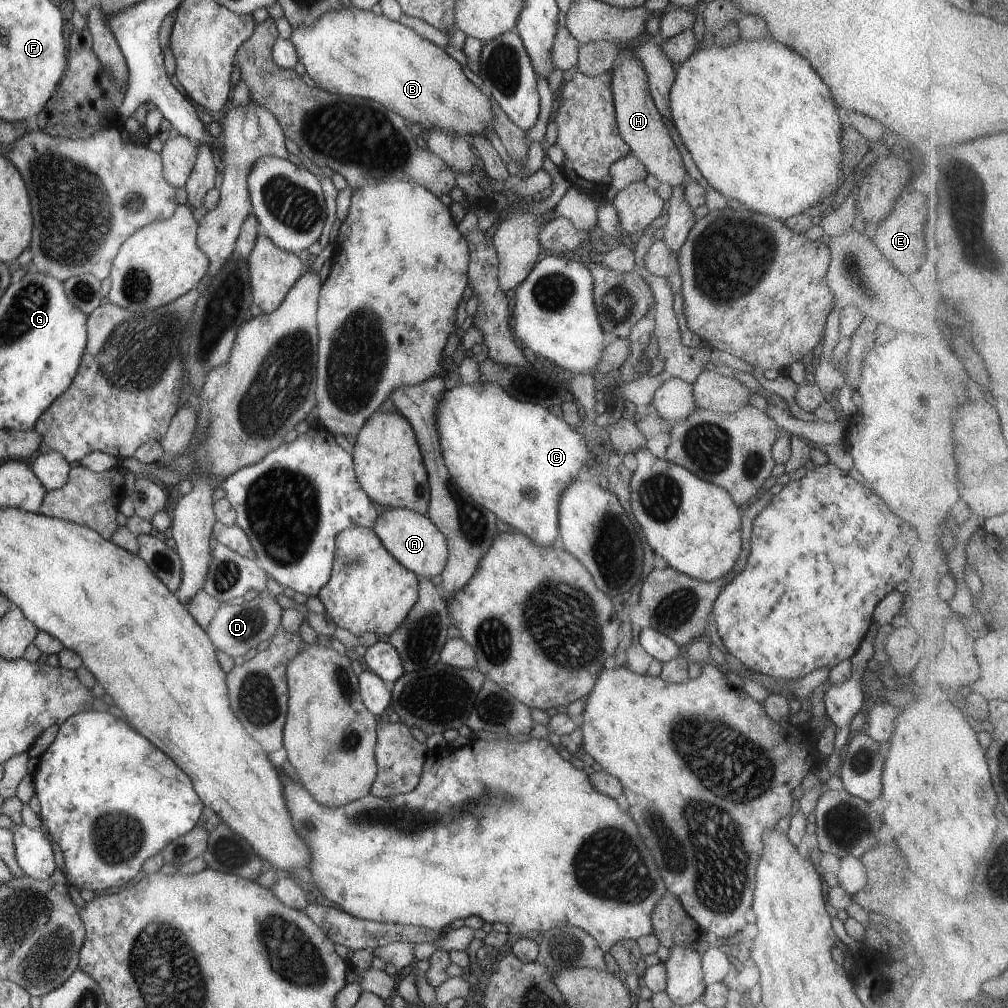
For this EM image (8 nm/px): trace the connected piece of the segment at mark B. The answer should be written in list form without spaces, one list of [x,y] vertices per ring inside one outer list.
[[[349,6],[349,8],[341,8],[338,11],[329,11],[322,14],[310,27],[308,25],[299,25],[296,29],[291,27],[292,32],[289,40],[291,44],[296,48],[295,52],[298,56],[298,61],[305,67],[305,73],[311,80],[313,80],[315,87],[326,90],[334,95],[345,95],[352,97],[359,97],[365,100],[372,100],[382,104],[385,108],[391,110],[395,114],[398,114],[403,120],[408,120],[411,124],[419,124],[421,128],[432,129],[433,127],[445,131],[448,133],[454,133],[455,135],[461,135],[465,137],[465,140],[469,142],[475,135],[483,135],[488,128],[492,128],[492,104],[491,98],[482,88],[475,87],[461,71],[461,65],[458,65],[457,61],[453,59],[444,49],[436,46],[434,43],[427,41],[419,37],[415,32],[397,21],[389,20],[383,15],[375,16],[369,10],[364,11],[363,9],[356,9],[355,7]]]

